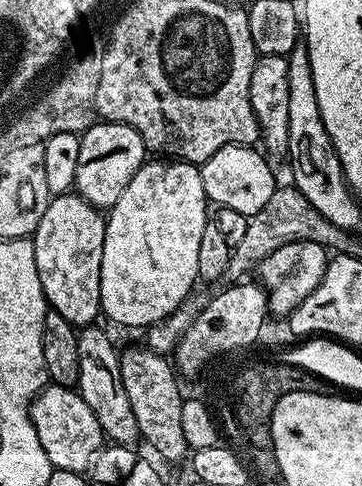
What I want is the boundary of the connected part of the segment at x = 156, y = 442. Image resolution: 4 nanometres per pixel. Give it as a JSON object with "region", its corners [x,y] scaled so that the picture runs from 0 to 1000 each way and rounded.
{"region":[[[403,716],[343,718],[329,730],[329,747],[334,790],[345,798],[345,815],[356,815],[356,840],[367,840],[387,903],[398,912],[406,907],[456,949],[494,951],[506,940],[508,949],[522,934],[511,887],[500,883],[500,840],[511,811],[494,805],[497,780],[481,751],[431,720]]]}

